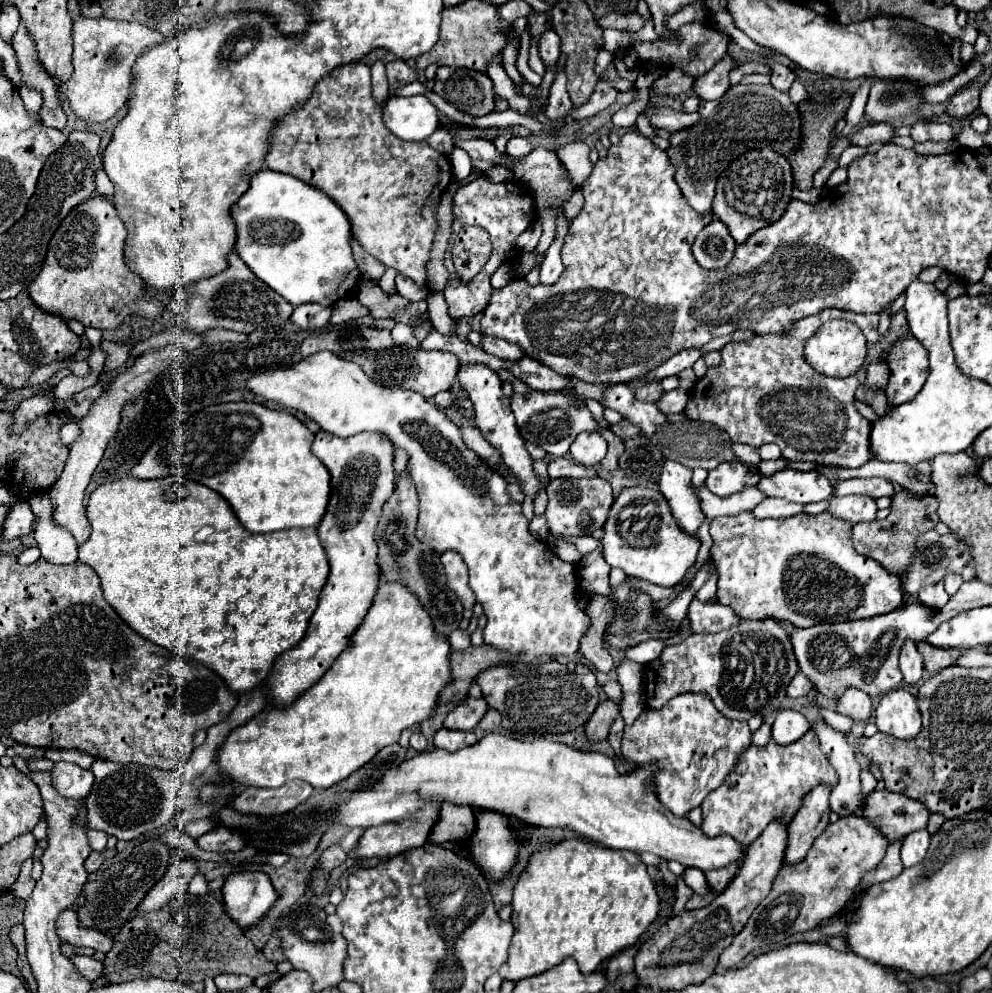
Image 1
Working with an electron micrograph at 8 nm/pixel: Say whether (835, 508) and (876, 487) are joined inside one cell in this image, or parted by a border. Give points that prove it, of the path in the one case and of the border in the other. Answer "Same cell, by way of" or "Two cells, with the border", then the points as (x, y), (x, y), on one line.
Two cells, with the border (835, 495), (864, 495), (873, 498), (876, 501)

